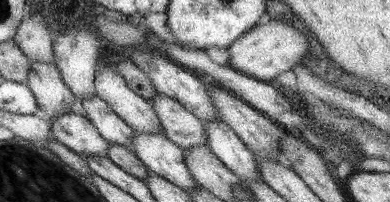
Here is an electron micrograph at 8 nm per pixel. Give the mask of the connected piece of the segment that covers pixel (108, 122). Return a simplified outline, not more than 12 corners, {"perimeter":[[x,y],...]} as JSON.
{"perimeter":[[96,95],[85,117],[113,145],[131,148],[133,130]]}

